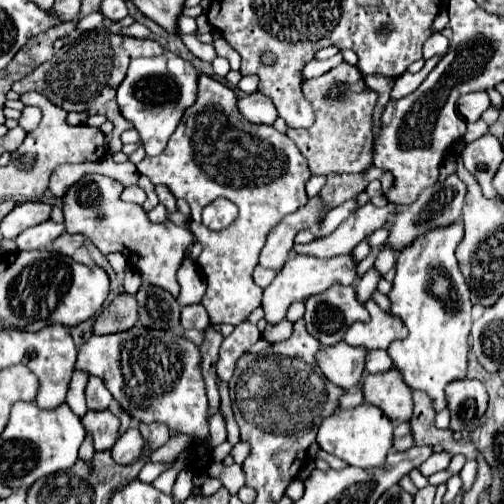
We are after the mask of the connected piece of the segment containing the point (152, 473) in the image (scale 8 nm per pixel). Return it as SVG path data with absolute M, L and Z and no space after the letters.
M148 461L148 463L142 467L138 479L140 479L140 481L146 481L146 483L152 483L160 473L164 473L164 471L170 469L170 467L172 467L172 463L152 463L152 461Z

